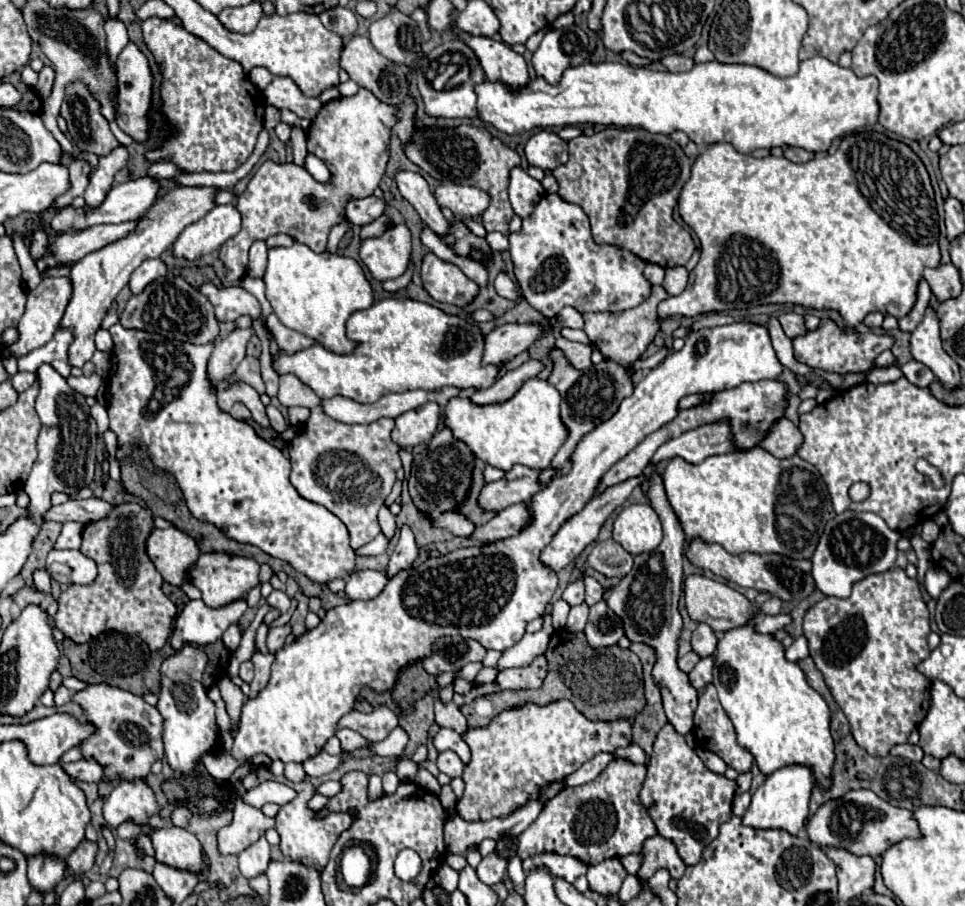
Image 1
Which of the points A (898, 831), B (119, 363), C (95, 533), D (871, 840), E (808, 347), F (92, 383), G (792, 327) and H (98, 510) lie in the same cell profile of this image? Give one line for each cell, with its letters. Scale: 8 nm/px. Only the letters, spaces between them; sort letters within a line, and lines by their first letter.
A D
B
C
E
F
G
H

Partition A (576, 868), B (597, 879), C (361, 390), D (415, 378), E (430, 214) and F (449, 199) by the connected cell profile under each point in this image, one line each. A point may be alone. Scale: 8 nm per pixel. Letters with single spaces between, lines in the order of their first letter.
A
B
C D
E
F

